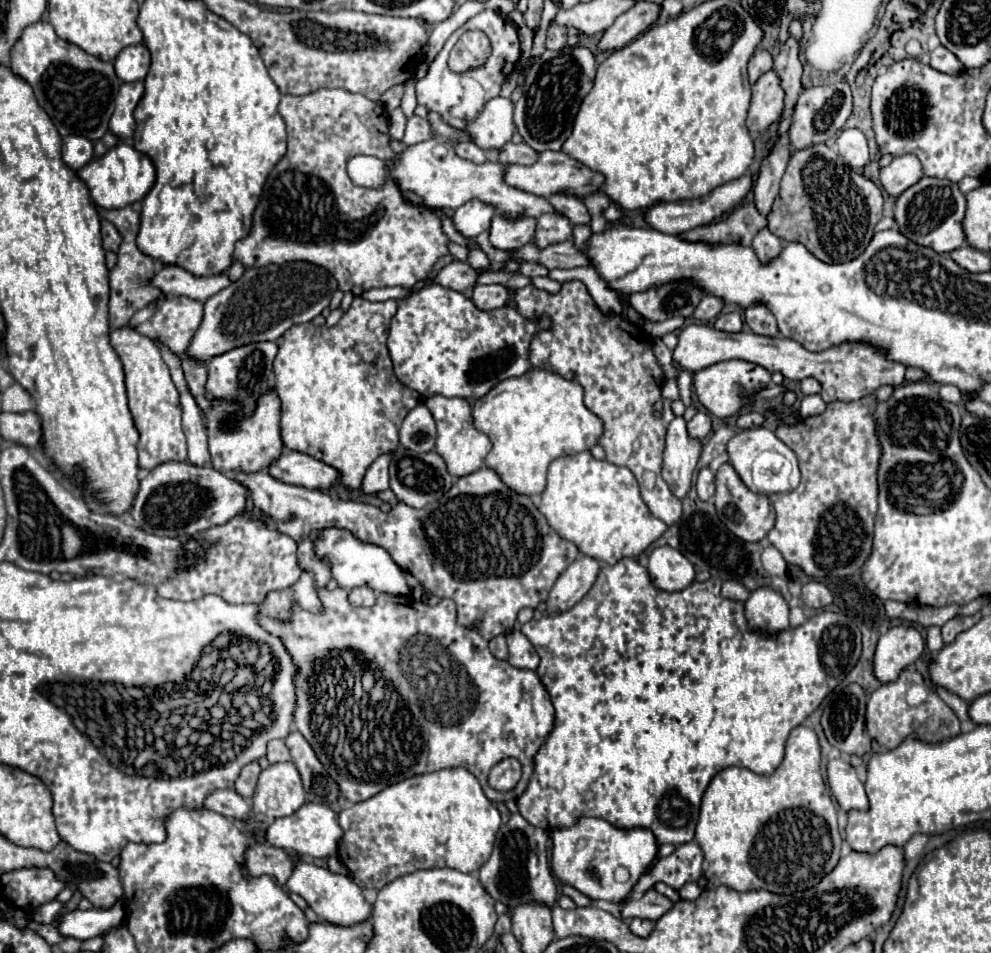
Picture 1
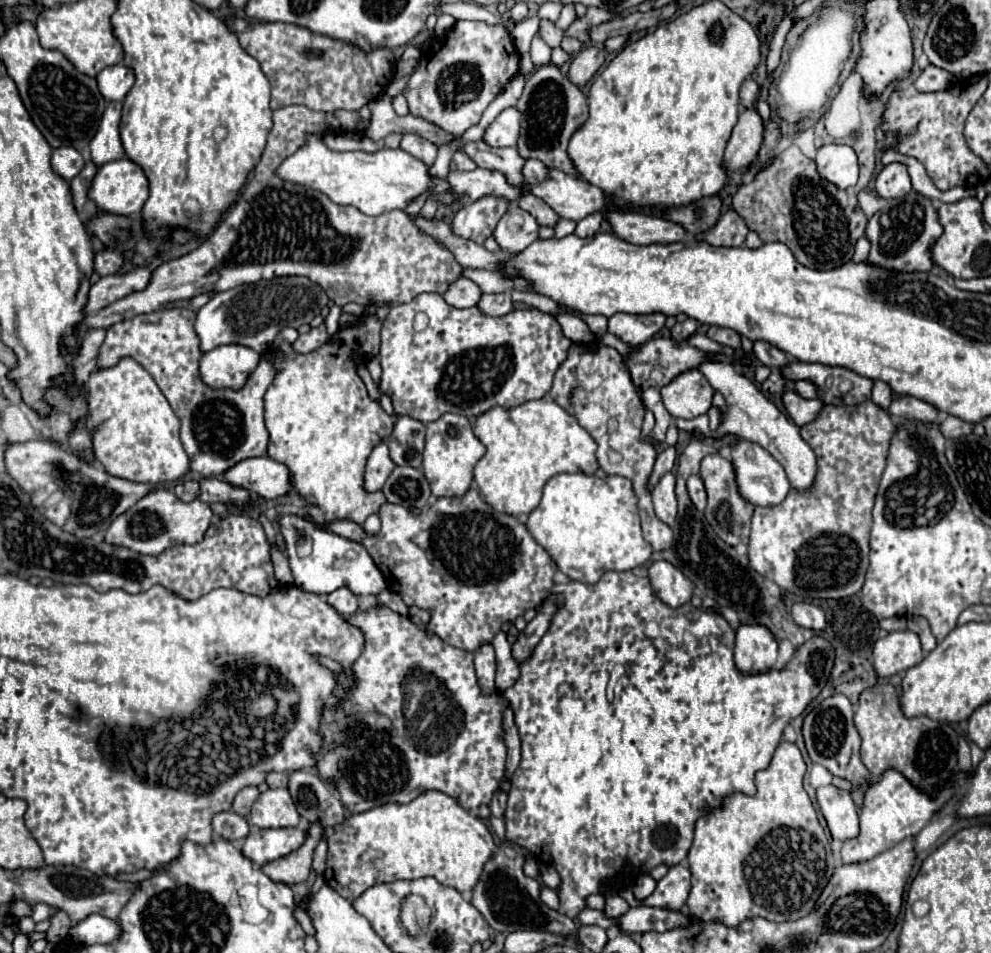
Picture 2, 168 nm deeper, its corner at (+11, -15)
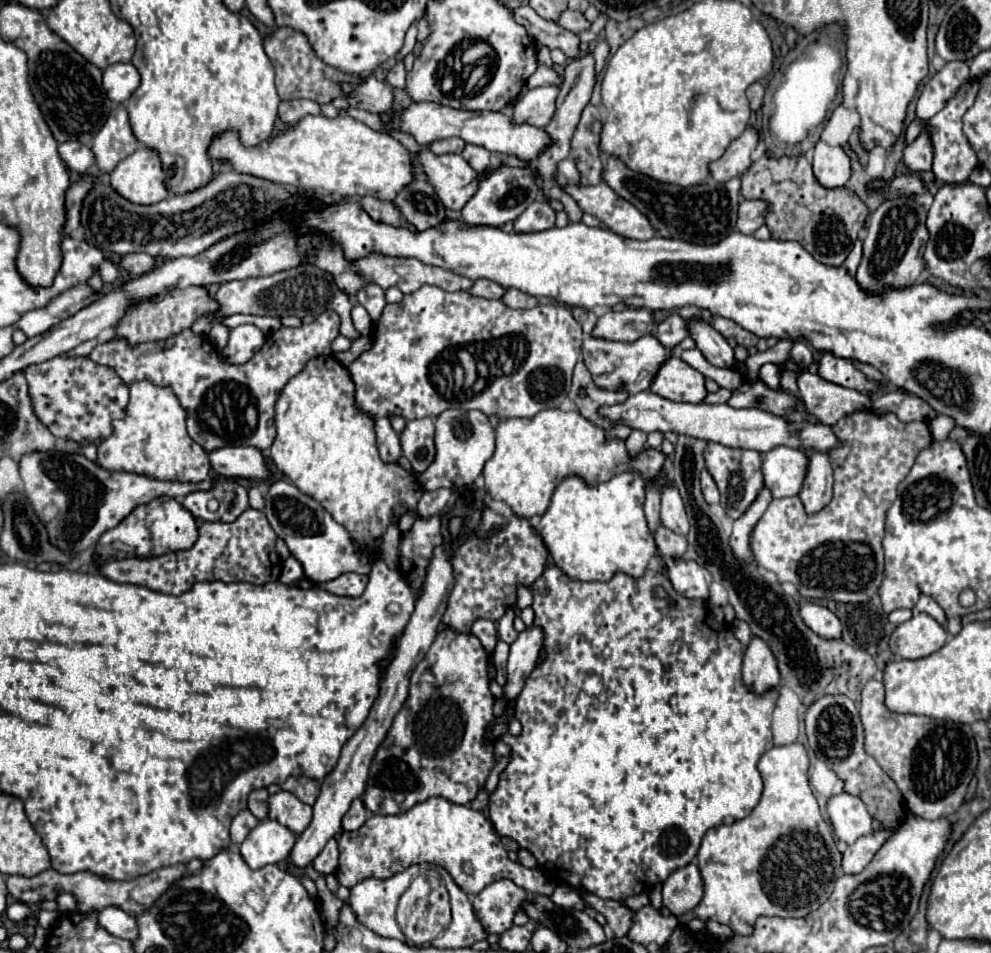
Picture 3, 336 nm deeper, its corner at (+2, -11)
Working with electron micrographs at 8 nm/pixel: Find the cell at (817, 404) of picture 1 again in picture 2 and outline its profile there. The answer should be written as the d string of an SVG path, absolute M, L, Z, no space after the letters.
M787 391L783 395L783 403L785 403L789 417L795 421L797 427L811 423L819 415L819 411L825 407L825 403L821 399L803 399L795 391Z

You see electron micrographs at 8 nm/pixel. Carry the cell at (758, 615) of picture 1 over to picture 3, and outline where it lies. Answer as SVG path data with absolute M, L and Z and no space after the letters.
M752 637L752 641L748 643L746 653L744 653L742 675L744 675L744 683L756 693L762 693L778 685L780 681L778 663L770 647L766 647L764 639Z

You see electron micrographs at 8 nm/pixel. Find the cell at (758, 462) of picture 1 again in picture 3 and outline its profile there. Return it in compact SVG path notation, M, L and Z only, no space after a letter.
M774 447L762 453L762 475L764 485L770 489L772 497L798 495L806 475L806 455L792 447Z

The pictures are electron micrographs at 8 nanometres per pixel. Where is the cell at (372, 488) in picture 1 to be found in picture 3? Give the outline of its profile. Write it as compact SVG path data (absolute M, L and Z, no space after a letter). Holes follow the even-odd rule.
M424 285L414 293L404 295L404 299L400 303L394 305L386 305L384 313L374 329L374 345L368 353L362 353L352 365L348 365L348 371L352 373L354 385L356 385L356 403L362 411L370 413L376 421L376 439L378 439L378 451L380 451L380 459L384 463L398 463L402 451L400 451L400 443L398 443L398 433L390 427L390 419L388 415L402 415L402 417L438 417L442 411L446 409L478 409L484 415L496 415L500 419L506 417L534 417L538 411L542 409L552 409L552 407L560 407L560 403L566 399L568 391L570 391L570 381L572 381L572 371L576 361L582 357L582 327L580 323L572 317L570 309L566 305L538 305L532 309L510 309L506 307L502 301L492 301L492 299L482 299L482 297L474 297L468 291L456 291L456 293L448 293L440 287L432 287L432 285ZM462 357L466 357L466 363L472 363L472 369L466 369L462 361Z

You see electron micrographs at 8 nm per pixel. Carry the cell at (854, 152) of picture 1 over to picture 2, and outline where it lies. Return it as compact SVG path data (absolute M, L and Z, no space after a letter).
M831 143L819 147L815 155L815 165L819 175L829 183L837 185L839 189L847 189L857 183L859 175L857 155L849 145Z

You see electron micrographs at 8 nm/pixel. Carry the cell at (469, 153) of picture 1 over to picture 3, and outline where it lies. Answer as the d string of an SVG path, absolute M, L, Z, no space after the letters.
M466 145L464 151L462 151L462 157L476 171L482 171L482 169L486 169L490 165L490 151L486 151L484 147L478 147L478 145Z

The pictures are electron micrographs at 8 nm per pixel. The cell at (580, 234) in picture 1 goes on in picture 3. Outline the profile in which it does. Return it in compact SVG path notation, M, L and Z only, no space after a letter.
M586 53L584 57L576 57L564 71L564 83L560 87L560 95L558 95L558 101L556 101L556 113L554 113L554 119L546 125L544 131L550 131L550 139L554 139L554 143L550 143L550 147L546 147L546 151L542 151L542 155L538 155L536 159L536 167L538 167L538 174L542 180L542 191L546 199L556 199L564 205L564 211L570 219L570 223L578 223L582 219L582 211L578 209L576 201L566 195L554 181L554 171L556 171L556 163L566 159L570 155L570 139L572 139L572 133L578 125L578 119L580 119L580 113L582 109L588 105L590 101L590 95L592 95L592 89L594 89L594 83L596 83L596 71L594 71L594 57L592 53Z

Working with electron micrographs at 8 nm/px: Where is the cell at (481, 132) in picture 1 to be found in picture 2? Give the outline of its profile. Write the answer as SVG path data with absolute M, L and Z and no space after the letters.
M509 107L499 113L499 117L489 125L485 131L485 143L493 147L511 147L517 143L519 133L521 133L521 121L523 115L519 109Z

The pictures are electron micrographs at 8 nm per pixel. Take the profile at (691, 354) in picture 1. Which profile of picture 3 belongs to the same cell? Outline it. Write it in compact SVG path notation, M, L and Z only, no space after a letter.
M588 335L582 347L582 359L600 389L626 389L632 395L646 391L654 381L654 375L658 375L662 363L666 363L666 359L670 357L672 349L662 347L656 335L646 335L634 343L616 343L608 339L594 339L592 335Z

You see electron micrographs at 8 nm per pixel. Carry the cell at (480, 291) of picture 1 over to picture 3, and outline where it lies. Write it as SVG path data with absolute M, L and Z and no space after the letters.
M506 289L506 295L502 297L502 303L506 303L512 309L530 309L538 305L538 299L532 295L526 295L518 289Z

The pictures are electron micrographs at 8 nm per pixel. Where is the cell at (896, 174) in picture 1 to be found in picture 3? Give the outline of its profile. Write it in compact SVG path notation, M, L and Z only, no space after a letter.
M924 129L922 135L910 143L904 149L904 165L912 171L912 173L924 173L932 169L932 147L930 147L930 137L928 131Z

